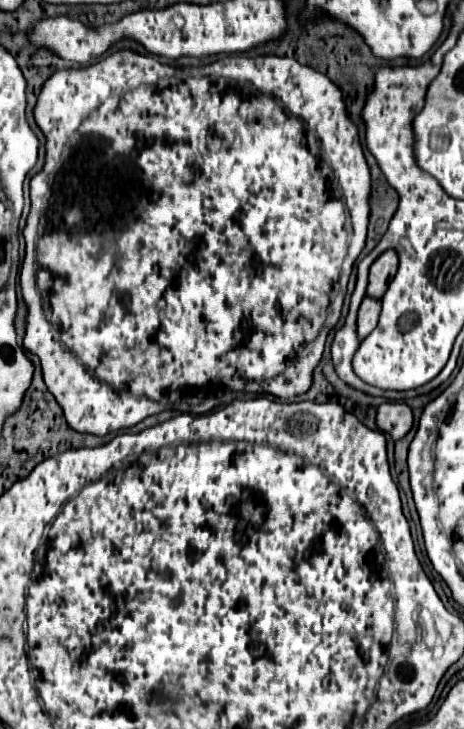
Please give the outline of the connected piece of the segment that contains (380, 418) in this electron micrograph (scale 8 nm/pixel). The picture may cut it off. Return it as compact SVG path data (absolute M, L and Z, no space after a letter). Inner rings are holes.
M384 402L378 406L376 424L382 432L390 434L394 440L404 438L412 428L414 416L412 408L404 402Z

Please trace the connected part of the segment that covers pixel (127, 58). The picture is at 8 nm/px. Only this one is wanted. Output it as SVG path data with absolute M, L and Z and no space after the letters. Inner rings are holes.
M116 50L92 66L54 72L42 86L42 92L34 108L34 120L42 130L42 134L46 136L46 164L42 172L33 176L30 181L32 206L26 226L22 230L26 240L26 254L19 277L22 298L28 306L26 334L22 344L24 348L28 348L32 354L40 358L48 392L54 394L56 402L64 410L70 428L82 434L106 436L108 432L132 428L140 420L164 410L178 410L196 416L212 412L216 408L228 406L232 402L232 392L236 394L266 392L278 398L292 398L310 390L312 374L322 358L326 336L338 324L341 317L343 302L332 302L332 300L336 300L336 292L342 293L342 296L346 293L352 266L365 247L368 198L372 192L370 170L362 152L358 126L350 120L346 112L346 104L342 100L340 88L332 80L328 80L328 76L324 76L322 72L310 66L302 66L294 58L280 58L280 56L256 56L256 58L230 56L200 68L194 66L172 68L160 64L156 58L142 56L134 50ZM40 298L42 298L42 308L44 304L50 306L52 320L48 320L46 310L40 308Z

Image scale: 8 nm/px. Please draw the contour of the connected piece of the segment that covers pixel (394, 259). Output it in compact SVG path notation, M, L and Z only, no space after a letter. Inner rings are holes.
M386 250L370 268L370 282L366 294L370 294L372 298L382 298L396 270L398 270L398 254L396 250Z

